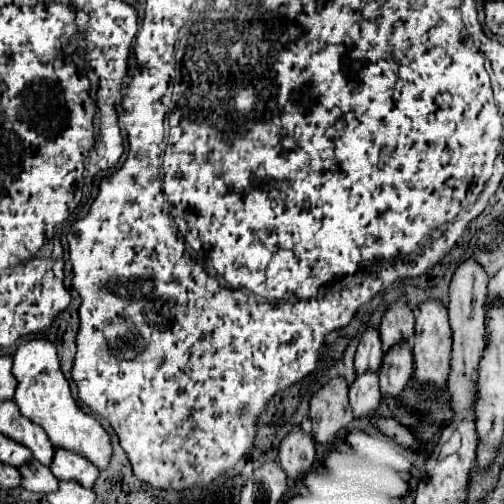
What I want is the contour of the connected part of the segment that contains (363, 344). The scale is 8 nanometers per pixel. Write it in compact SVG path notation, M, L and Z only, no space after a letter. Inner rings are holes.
M367 328L361 336L361 342L359 342L359 348L355 354L357 374L361 374L365 370L379 370L381 360L383 360L383 348L381 348L379 330Z

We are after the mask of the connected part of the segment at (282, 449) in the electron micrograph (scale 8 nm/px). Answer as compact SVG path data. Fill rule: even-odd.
M295 426L279 446L279 462L291 480L303 476L315 460L315 440L301 426Z

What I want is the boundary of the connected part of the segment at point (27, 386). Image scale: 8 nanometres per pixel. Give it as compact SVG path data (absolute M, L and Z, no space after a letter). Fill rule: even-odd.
M31 338L21 342L13 354L13 376L17 380L15 402L21 408L21 414L27 416L31 422L39 424L55 446L83 454L97 468L101 468L101 464L109 464L111 456L109 434L91 414L85 414L81 406L75 402L69 382L59 368L55 344L51 340Z

